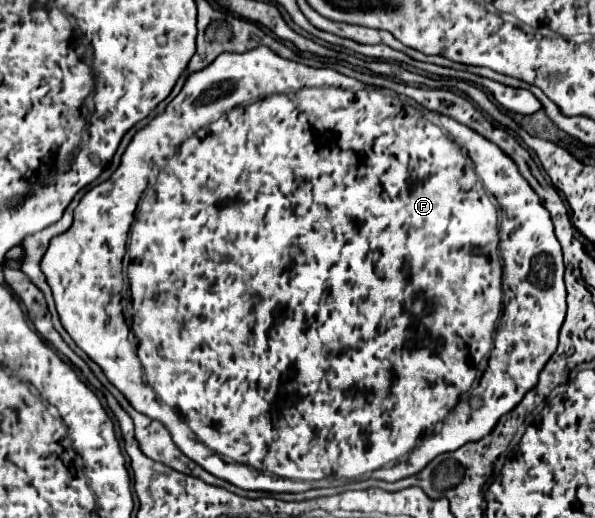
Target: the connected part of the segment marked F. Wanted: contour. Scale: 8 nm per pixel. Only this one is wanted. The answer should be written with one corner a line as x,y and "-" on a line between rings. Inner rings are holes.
260,46
260,48
256,48
252,52
244,52
244,54
236,54
236,52
232,54
230,52
230,54
218,56
208,68
202,68
200,72
194,72
188,76
182,92
166,106
166,110
162,114
158,114
148,126
144,126
142,130
136,132
136,136
128,144
126,152
122,154
122,162
120,162
118,170
110,176
110,180
106,180
106,182
102,182
102,184
98,184
86,192
86,196
80,200
80,204
73,212
72,226
64,234
54,236
50,240
50,246
40,260
40,268
48,280
48,286
52,288
56,310
60,314
60,322
66,328
66,332
72,336
72,340
102,368
106,378
126,396
126,400
140,414
156,418
168,428
168,432
172,434
172,440
188,458
192,458
196,464
200,464
210,474
214,474
222,480
228,480
230,484
244,488
244,490
299,493
310,490
310,488
342,486
346,482
360,480
360,478
367,476
376,480
394,482
394,480
400,480
400,478
406,478
406,476
420,472
420,468
424,468
440,452
456,450
462,444
480,440
482,436
492,432
492,428
496,426
500,416
508,414
524,398
524,394
536,386
540,370
550,360
550,356
556,352
558,332
560,332
560,326
562,326
564,316
566,316
566,288
564,288
562,276
560,276
560,280
556,280
556,252
562,254
560,244
554,236
554,226
552,226
548,210
540,204
540,198
530,188
530,184
524,180
524,176
520,174
514,160
508,154
504,154
494,142
490,142
482,134
474,132
472,128
468,128
468,126
464,126
464,124
460,124
460,122
456,122
444,114
426,110
422,106
418,106
418,108
412,106
406,96
402,96
394,90
368,86
368,84
358,82
354,78
348,78
348,76
344,76
336,70
330,70
330,68
310,68
306,64
280,58
270,48
-
148,180
156,180
154,188
142,196
144,188
148,186
-
490,194
496,196
498,206
492,204
-
500,238
502,238
502,250
498,248
-
126,244
128,244
130,262
126,268
128,286
124,292
122,290
124,288
124,264
122,264
122,260
124,260
-
472,396
482,398
482,408
470,406

